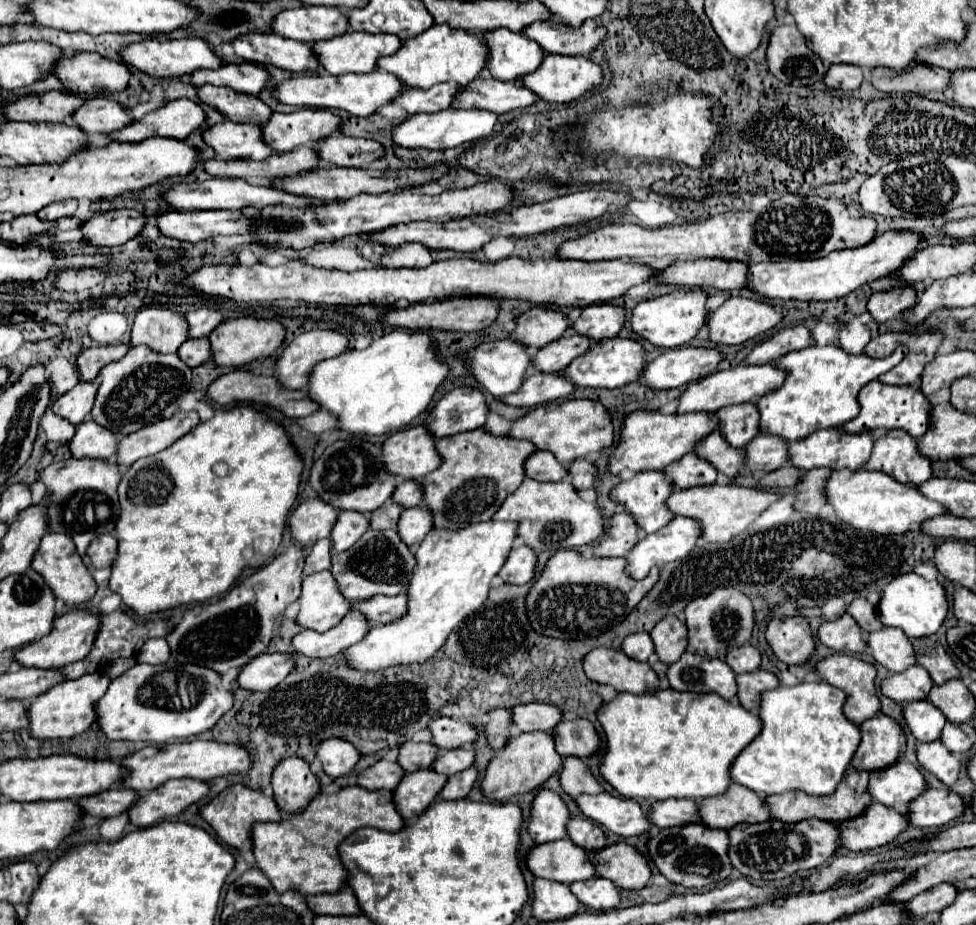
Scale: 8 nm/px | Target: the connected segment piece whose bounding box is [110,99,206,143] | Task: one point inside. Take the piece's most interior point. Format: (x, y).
(177, 119)

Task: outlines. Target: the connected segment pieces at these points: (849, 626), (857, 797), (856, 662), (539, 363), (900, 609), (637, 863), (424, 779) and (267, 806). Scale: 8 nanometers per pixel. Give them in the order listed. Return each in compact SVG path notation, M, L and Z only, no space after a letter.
M848 613L834 621L824 621L818 631L818 639L830 649L844 653L864 653L868 647L866 639L862 637L862 629Z
M850 767L846 771L844 779L840 781L836 793L828 795L828 797L812 797L802 791L788 791L782 795L766 797L766 803L770 805L768 807L770 813L774 813L772 817L778 821L786 821L786 823L794 823L794 821L802 821L802 819L810 819L810 817L818 817L818 819L826 819L826 821L834 821L834 823L854 819L854 817L862 815L866 811L866 807L870 807L870 803L872 803L872 797L868 793L868 773Z
M836 653L836 655L830 655L826 659L822 659L818 665L816 665L818 673L822 675L822 679L838 689L842 689L846 695L848 695L848 701L844 705L844 715L846 719L850 719L852 723L860 725L872 717L878 715L880 711L880 699L876 695L876 687L874 687L874 679L876 679L876 667L872 663L866 663L862 659L856 659L852 655L842 655L842 653Z
M564 333L562 337L558 337L558 341L552 341L550 345L546 345L546 347L542 347L542 349L536 351L536 355L534 355L534 369L540 371L540 373L558 373L572 359L576 359L582 353L586 353L590 349L590 343L592 341L586 339L586 337L582 337L582 335L570 335L570 337L566 337L566 333Z
M906 573L902 577L896 577L882 589L882 599L878 603L878 617L888 627L900 627L908 637L928 637L934 635L948 615L948 597L944 585L938 581L928 581L920 575Z
M614 843L596 853L590 853L598 877L614 881L620 889L642 889L650 879L648 859L628 843Z
M432 769L408 773L394 789L394 803L398 807L398 813L402 813L406 821L414 821L430 807L430 803L438 799L438 793L446 781L448 775L436 773Z
M234 785L220 797L216 797L212 803L202 807L202 817L214 827L214 831L220 835L220 839L238 849L238 851L252 851L252 827L258 821L282 821L280 809L274 803L274 799L262 795L260 791L252 791L244 785Z

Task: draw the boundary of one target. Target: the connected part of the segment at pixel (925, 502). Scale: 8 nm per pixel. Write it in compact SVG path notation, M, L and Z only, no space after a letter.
M864 467L858 471L834 469L826 479L824 493L826 501L834 507L834 513L842 523L858 531L872 531L880 535L900 535L918 529L926 519L946 513L940 503L920 495L914 485L902 485L886 473L866 471Z

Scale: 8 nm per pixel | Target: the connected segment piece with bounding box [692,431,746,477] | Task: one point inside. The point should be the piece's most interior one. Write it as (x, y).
(713, 448)

